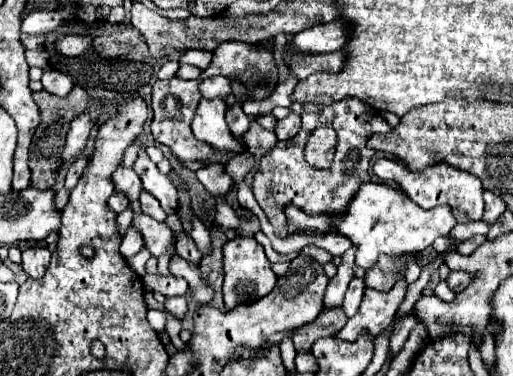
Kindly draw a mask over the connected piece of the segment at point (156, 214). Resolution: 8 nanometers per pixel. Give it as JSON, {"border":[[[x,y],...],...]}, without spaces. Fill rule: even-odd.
{"border":[[[145,190],[141,192],[141,196],[139,196],[141,200],[141,210],[145,212],[145,214],[149,214],[149,216],[153,216],[155,220],[159,220],[159,222],[163,222],[165,218],[167,218],[167,214],[163,214],[163,210],[159,208],[159,202],[155,200],[155,196],[151,196],[151,194],[147,194]]]}

